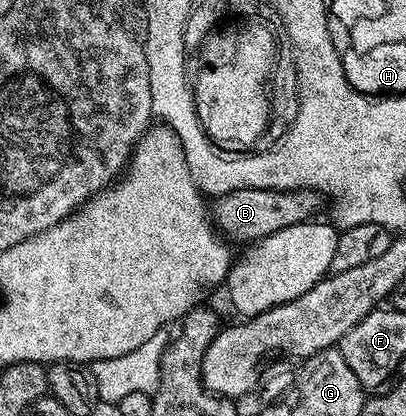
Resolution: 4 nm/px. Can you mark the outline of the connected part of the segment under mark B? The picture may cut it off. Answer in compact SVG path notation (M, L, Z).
M309 188L299 190L231 190L231 194L216 197L211 204L211 215L217 231L226 238L256 242L275 230L287 230L289 226L308 224L321 208L323 197L320 192Z

